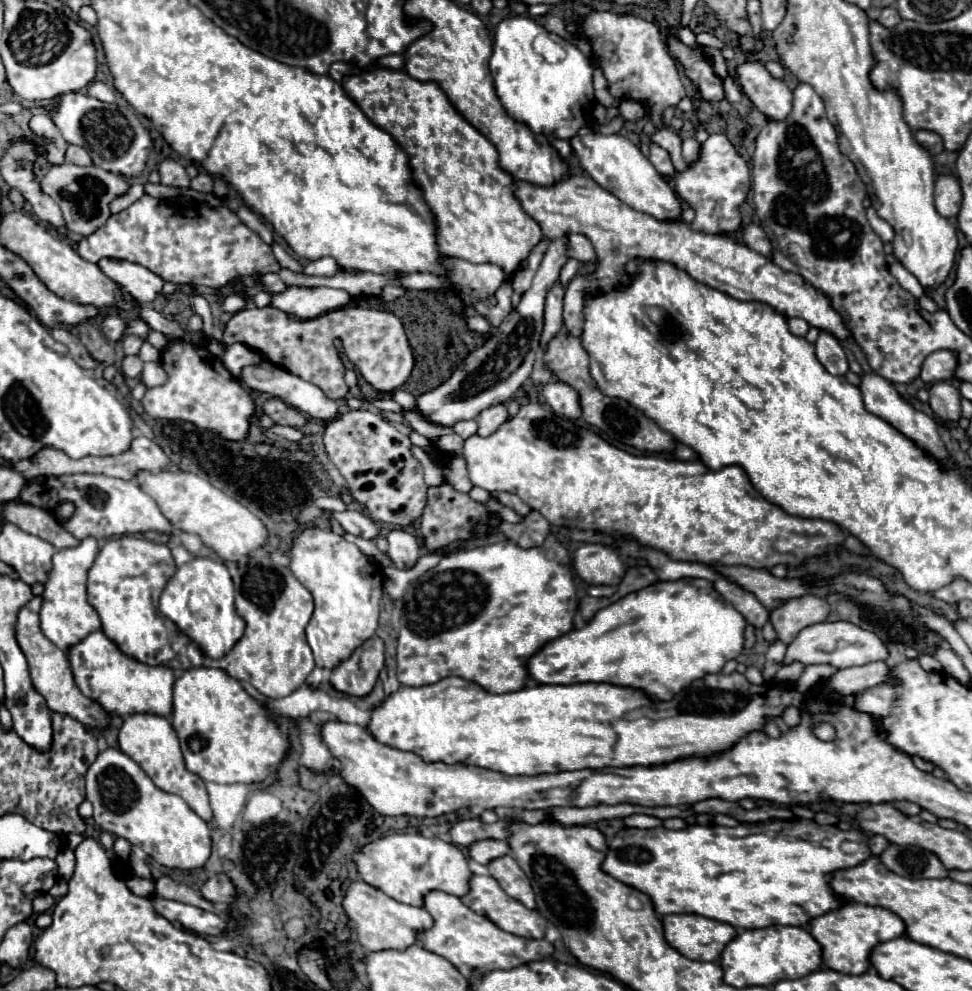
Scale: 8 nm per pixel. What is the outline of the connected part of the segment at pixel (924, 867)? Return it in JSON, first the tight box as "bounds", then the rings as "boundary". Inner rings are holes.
{"bounds":[879,844,947,878],"boundary":[[[889,844],[889,848],[879,856],[891,872],[907,878],[947,878],[947,868],[941,860],[923,848],[917,846],[897,846]]]}

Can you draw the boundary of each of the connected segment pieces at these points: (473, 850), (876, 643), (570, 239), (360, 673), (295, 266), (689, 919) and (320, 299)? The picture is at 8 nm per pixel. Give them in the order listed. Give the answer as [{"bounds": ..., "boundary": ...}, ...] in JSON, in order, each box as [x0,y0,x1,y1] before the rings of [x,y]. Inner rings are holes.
[{"bounds":[467,838,509,864],"boundary":[[[487,838],[487,840],[477,840],[475,844],[467,846],[467,850],[469,850],[471,860],[475,860],[479,864],[489,864],[493,858],[509,854],[509,844]]]},{"bounds":[783,622,889,668],"boundary":[[[819,622],[819,624],[811,624],[807,626],[803,632],[797,634],[797,638],[787,646],[783,664],[793,664],[793,662],[801,662],[805,666],[811,664],[831,664],[835,668],[851,668],[851,666],[863,666],[869,662],[877,662],[877,660],[887,660],[889,652],[887,646],[883,644],[883,640],[879,640],[879,636],[875,636],[875,632],[867,632],[863,628],[855,628],[855,624],[847,624],[847,622]],[[837,640],[847,640],[849,644],[857,644],[861,648],[869,648],[869,652],[857,652],[857,654],[837,654],[837,662],[829,662],[833,658],[829,658],[835,652],[835,644]]]},{"bounds":[567,234,597,262],"boundary":[[[569,234],[567,236],[567,258],[577,258],[579,262],[597,262],[597,254],[593,244],[583,234]]]},{"bounds":[331,636,385,696],"boundary":[[[373,636],[331,672],[331,684],[347,696],[367,696],[384,668],[385,645]]]},{"bounds":[273,244,303,272],"boundary":[[[273,244],[273,254],[275,254],[275,258],[279,260],[279,264],[283,266],[283,268],[289,268],[289,270],[293,270],[293,272],[299,272],[303,266],[295,260],[295,258],[291,258],[291,254],[287,254],[279,244]]]},{"bounds":[663,914,737,962],"boundary":[[[699,914],[663,916],[667,942],[691,960],[717,962],[723,948],[737,936],[731,924]]]},{"bounds":[271,286,351,320],"boundary":[[[291,286],[271,296],[271,308],[283,310],[295,318],[311,320],[335,308],[343,308],[351,302],[351,294],[335,288],[297,288]]]}]

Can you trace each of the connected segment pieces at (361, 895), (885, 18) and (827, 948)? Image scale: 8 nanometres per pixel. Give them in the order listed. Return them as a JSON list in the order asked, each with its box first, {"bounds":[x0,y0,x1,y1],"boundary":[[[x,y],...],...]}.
[{"bounds":[343,880,433,952],"boundary":[[[361,880],[351,882],[351,886],[347,888],[343,908],[349,916],[349,928],[355,930],[355,940],[373,952],[377,952],[377,950],[405,950],[417,942],[419,932],[425,932],[433,924],[431,914],[425,908],[401,904],[401,902],[389,898],[379,888],[375,890],[373,886],[369,886]]]},{"bounds":[877,6,901,28],"boundary":[[[887,6],[887,8],[881,8],[879,10],[879,16],[877,16],[877,22],[883,24],[885,28],[893,28],[901,22],[901,16],[897,14],[897,10],[893,6]]]},{"bounds":[809,902,905,974],"boundary":[[[857,902],[843,904],[841,908],[831,910],[823,916],[811,920],[809,930],[823,948],[825,966],[831,970],[843,972],[843,974],[867,972],[871,968],[869,954],[877,944],[905,936],[905,924],[897,914],[893,914],[885,908],[879,908],[879,906],[867,906],[867,904],[857,904]]]}]

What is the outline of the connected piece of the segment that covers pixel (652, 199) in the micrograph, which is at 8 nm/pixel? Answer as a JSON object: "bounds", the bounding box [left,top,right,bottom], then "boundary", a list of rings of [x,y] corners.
{"bounds":[571,128,681,220],"boundary":[[[581,128],[571,140],[571,146],[575,154],[581,160],[581,166],[589,172],[589,176],[607,192],[617,196],[627,206],[645,212],[657,220],[681,220],[681,200],[675,194],[675,190],[661,178],[659,172],[655,172],[653,164],[641,154],[641,150],[631,144],[627,138],[615,134],[615,136],[601,136],[595,134],[591,128]]]}

